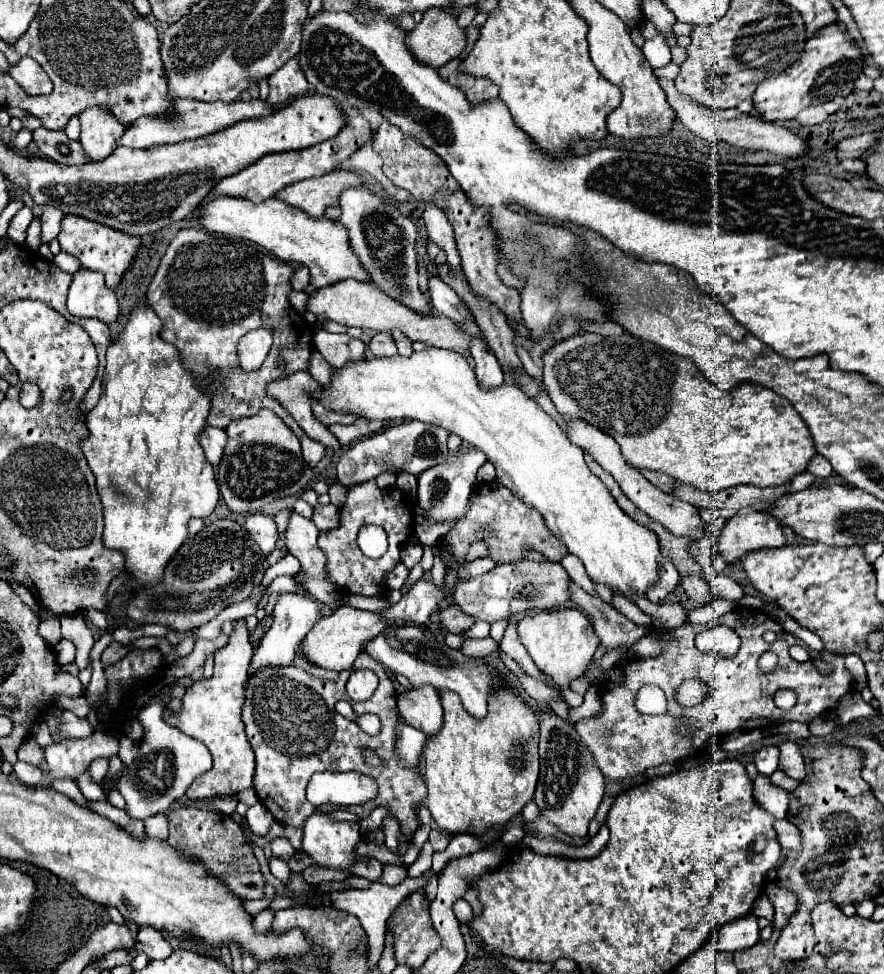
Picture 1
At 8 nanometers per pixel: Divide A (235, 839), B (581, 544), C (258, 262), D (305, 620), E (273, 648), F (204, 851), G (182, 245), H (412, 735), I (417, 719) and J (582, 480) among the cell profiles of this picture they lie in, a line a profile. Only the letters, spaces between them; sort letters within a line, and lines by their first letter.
A F
B J
C G
D E
H
I

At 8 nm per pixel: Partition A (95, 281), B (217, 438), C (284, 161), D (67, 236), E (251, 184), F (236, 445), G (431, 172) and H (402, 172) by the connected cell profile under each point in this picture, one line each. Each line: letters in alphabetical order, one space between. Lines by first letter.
A
B
C E
D
F
G H

